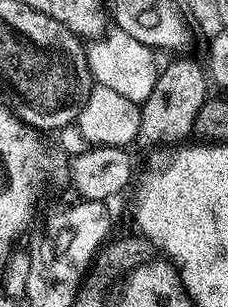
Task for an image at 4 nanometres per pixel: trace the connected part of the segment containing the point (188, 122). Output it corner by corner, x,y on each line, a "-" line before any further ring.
178,56
175,62
170,62
166,67
161,67
155,80
151,95
141,103
142,115
140,116
140,130
137,141
146,146
174,146
185,143
193,135
196,124
196,112
200,112
202,105
208,97
208,74
198,62
190,58

